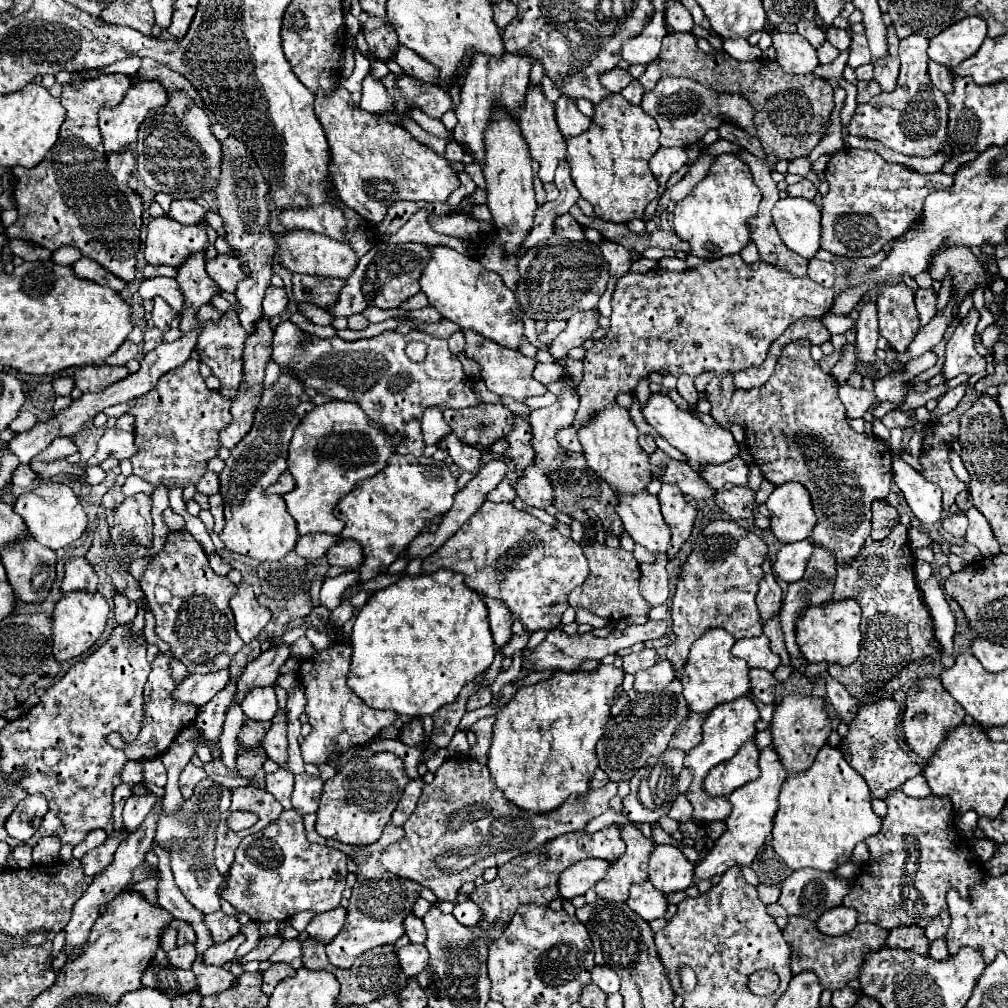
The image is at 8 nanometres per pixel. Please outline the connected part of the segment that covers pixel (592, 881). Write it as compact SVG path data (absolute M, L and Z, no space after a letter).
M587 858L579 860L579 864L573 864L567 868L567 872L559 878L559 894L567 900L573 900L575 896L583 896L589 888L593 888L609 870L611 862L603 858Z

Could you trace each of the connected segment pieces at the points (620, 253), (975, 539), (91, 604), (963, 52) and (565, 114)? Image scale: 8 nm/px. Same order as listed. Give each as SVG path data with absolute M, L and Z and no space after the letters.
M605 240L605 242L601 242L601 252L603 252L605 260L609 262L611 276L623 276L631 270L631 264L633 264L631 254L621 244Z
M969 508L965 514L969 518L969 528L967 528L965 540L969 544L977 546L983 556L997 556L1001 550L999 550L997 540L993 538L993 532L991 532L989 522L975 508Z
M67 592L61 596L61 600L55 606L53 612L53 652L55 658L65 662L71 660L75 656L85 654L95 640L99 638L99 634L105 630L107 624L107 616L109 616L109 604L105 600L105 596L101 596L99 592Z
M969 16L967 20L961 20L931 38L927 54L933 62L953 68L975 54L985 38L987 24L977 16Z
M561 96L555 104L555 120L557 120L557 126L565 138L579 136L581 132L585 132L591 126L591 118L583 116L577 110L575 102L567 100L565 96Z

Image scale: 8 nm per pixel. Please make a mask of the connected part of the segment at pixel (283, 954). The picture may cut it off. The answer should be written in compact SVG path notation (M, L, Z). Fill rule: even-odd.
M299 938L283 940L283 944L271 956L271 962L287 962L295 970L301 968L303 966L303 942Z

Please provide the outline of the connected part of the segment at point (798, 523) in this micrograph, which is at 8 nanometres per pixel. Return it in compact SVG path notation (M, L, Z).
M787 482L777 486L765 504L771 512L771 532L779 542L797 542L811 536L817 516L809 492L801 484Z

